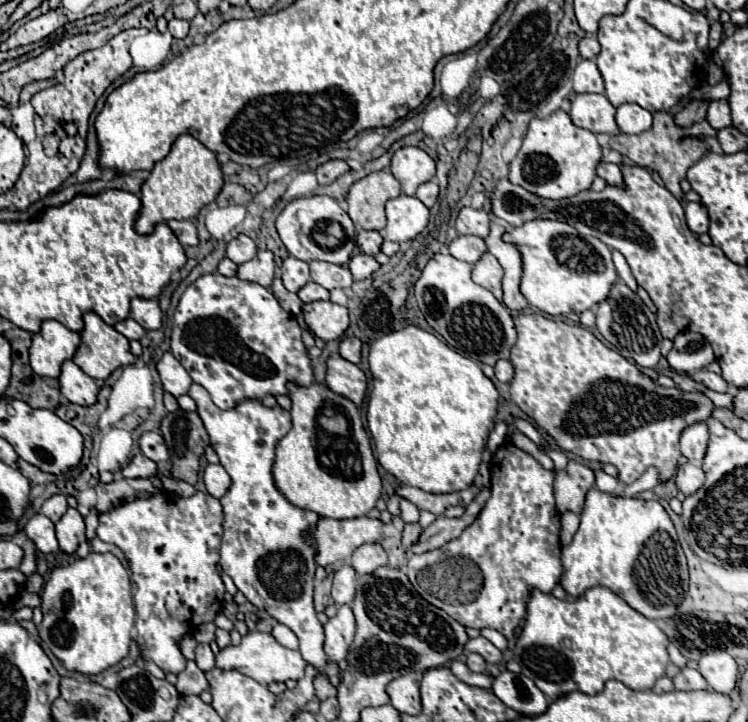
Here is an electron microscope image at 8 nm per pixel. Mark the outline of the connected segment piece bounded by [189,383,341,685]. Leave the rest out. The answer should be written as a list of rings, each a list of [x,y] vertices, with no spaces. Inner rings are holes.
[[[193,383],[189,397],[197,403],[197,413],[209,433],[211,447],[217,451],[221,465],[231,477],[229,491],[219,499],[223,507],[223,541],[221,567],[233,579],[235,587],[257,609],[265,609],[279,623],[287,625],[301,643],[301,655],[315,669],[339,685],[337,665],[327,665],[323,651],[323,627],[313,609],[313,549],[301,539],[305,527],[319,515],[291,505],[273,483],[273,457],[277,441],[291,429],[291,415],[283,407],[265,407],[257,399],[241,401],[233,409],[221,411],[209,393]]]

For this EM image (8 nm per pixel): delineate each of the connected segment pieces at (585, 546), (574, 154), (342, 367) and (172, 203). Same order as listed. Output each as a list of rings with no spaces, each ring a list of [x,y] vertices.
[[[591,489],[587,493],[579,531],[575,533],[573,543],[563,547],[561,563],[563,563],[561,585],[571,597],[579,597],[587,589],[601,585],[617,593],[629,607],[633,607],[647,619],[673,617],[683,597],[687,595],[689,587],[687,559],[681,549],[673,521],[663,509],[663,505],[659,501],[643,501],[637,497],[617,497],[611,493],[601,493],[599,489]]]
[[[555,111],[549,119],[533,119],[517,157],[509,165],[509,181],[525,187],[529,193],[543,199],[565,199],[591,189],[595,167],[601,159],[597,137],[581,127],[575,127],[567,113]]]
[[[331,355],[327,359],[327,387],[335,393],[351,399],[355,405],[361,405],[367,391],[367,377],[365,373],[353,365],[351,361],[345,361],[341,355]]]
[[[181,135],[169,155],[155,163],[151,175],[141,187],[141,211],[135,219],[135,231],[145,235],[153,231],[153,225],[169,219],[193,219],[199,209],[211,203],[223,187],[223,175],[213,151],[199,143],[191,135]]]

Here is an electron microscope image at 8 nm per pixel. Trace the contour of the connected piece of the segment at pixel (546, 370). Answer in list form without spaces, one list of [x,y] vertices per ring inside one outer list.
[[[521,313],[515,315],[515,327],[517,341],[509,357],[515,367],[515,377],[509,383],[511,399],[527,417],[533,419],[537,427],[545,429],[561,449],[577,453],[587,461],[615,465],[623,483],[633,483],[651,465],[659,467],[661,481],[675,473],[681,457],[679,435],[687,425],[711,417],[711,409],[715,405],[709,397],[703,393],[685,393],[677,387],[663,389],[655,385],[635,365],[631,365],[617,351],[609,349],[581,325],[553,321],[553,317],[541,313]]]

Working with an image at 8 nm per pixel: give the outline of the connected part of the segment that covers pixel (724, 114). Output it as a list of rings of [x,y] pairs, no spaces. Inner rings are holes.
[[[729,99],[713,101],[707,109],[707,121],[713,129],[721,129],[731,125],[731,113],[729,113]]]

